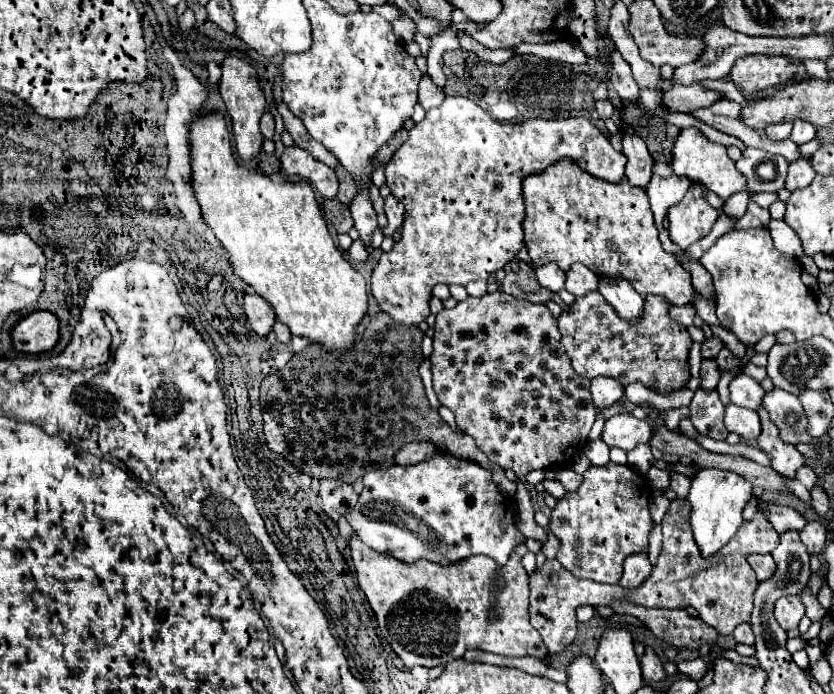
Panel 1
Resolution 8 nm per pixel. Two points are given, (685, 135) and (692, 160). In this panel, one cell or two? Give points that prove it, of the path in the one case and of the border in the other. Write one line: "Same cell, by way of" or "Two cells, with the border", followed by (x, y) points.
Same cell, by way of (693, 148)

